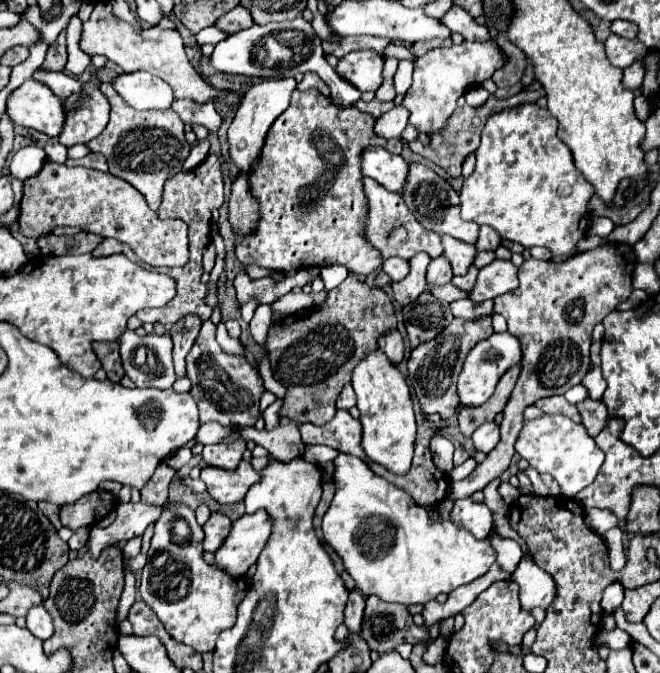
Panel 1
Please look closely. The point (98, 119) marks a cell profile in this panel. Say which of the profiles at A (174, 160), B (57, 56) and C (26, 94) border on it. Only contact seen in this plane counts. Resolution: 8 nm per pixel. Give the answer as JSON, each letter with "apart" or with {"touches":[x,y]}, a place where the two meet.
{"A":{"touches":[109,113]},"B":"apart","C":{"touches":[63,118]}}

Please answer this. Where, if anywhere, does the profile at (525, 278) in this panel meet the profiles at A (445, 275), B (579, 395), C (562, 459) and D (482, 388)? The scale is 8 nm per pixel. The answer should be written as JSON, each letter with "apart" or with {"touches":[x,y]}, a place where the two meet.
{"A":"apart","B":{"touches":[572,387]},"C":{"touches":[518,436]},"D":{"touches":[519,343]}}

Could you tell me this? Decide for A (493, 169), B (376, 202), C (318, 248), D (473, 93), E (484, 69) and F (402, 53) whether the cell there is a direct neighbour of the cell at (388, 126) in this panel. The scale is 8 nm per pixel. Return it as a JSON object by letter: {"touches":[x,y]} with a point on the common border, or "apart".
{"A":"apart","B":"apart","C":{"touches":[380,136]},"D":"apart","E":{"touches":[407,112]},"F":"apart"}

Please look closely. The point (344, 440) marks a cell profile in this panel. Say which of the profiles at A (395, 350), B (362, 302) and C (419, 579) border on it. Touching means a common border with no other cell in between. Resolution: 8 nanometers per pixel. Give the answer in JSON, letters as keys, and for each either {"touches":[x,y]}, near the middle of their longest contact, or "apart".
{"A":"apart","B":{"touches":[320,424]},"C":{"touches":[354,455]}}

